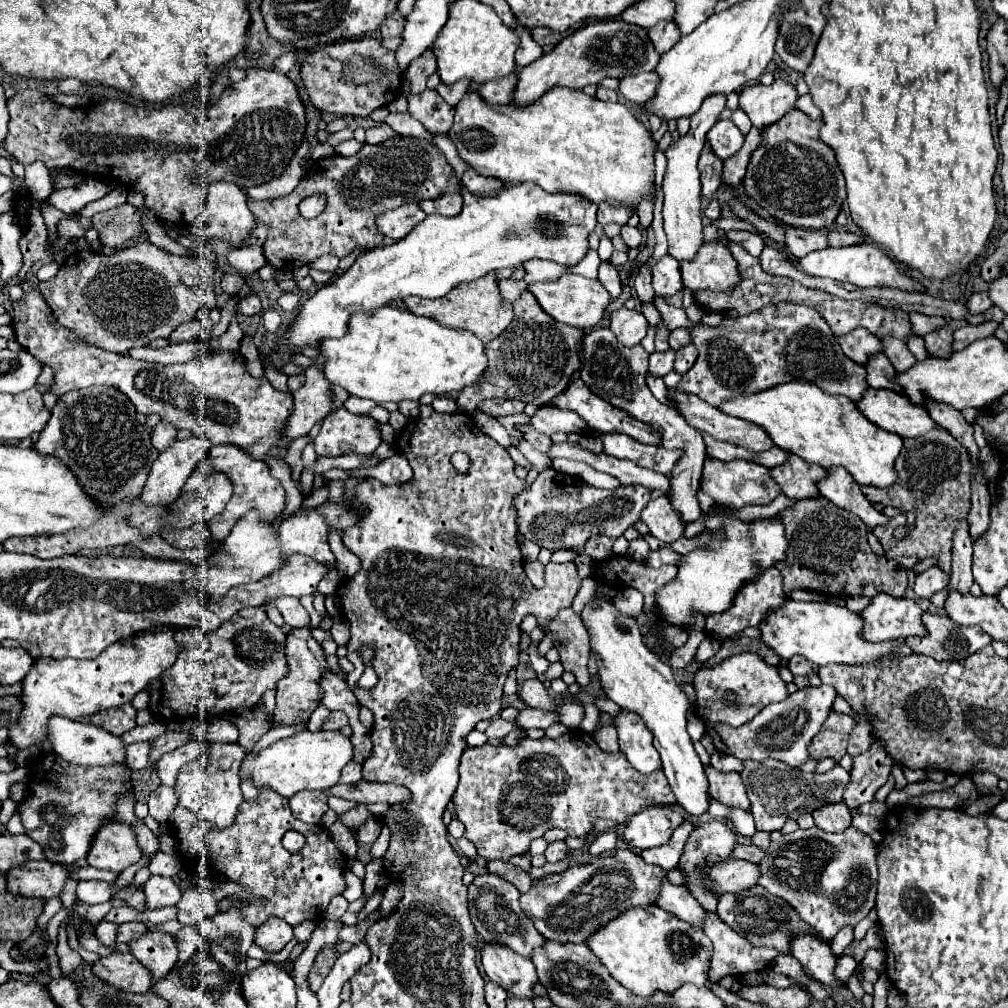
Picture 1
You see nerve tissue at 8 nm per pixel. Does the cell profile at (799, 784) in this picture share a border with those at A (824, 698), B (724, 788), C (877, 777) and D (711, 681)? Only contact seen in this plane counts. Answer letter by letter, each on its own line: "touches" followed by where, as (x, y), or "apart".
A: touches (772, 758)
B: touches (745, 791)
C: touches (846, 787)
D: apart

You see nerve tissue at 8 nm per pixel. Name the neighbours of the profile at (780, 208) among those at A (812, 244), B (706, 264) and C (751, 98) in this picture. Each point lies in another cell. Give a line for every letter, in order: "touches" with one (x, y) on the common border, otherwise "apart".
A: touches (808, 228)
B: apart
C: touches (778, 120)

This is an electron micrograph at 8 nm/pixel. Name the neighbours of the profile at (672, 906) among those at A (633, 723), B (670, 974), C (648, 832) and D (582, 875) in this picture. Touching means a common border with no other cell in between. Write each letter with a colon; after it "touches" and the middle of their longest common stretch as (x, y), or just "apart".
A: apart
B: touches (671, 913)
C: apart
D: touches (660, 889)

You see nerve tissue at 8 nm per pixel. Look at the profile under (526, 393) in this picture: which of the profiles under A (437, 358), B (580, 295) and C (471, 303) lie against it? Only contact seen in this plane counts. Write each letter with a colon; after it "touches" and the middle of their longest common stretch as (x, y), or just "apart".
A: touches (482, 375)
B: touches (552, 316)
C: touches (506, 327)

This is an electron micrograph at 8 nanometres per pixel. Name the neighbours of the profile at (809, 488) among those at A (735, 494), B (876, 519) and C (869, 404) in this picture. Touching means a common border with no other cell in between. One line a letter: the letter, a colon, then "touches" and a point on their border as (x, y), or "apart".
A: touches (775, 481)
B: touches (820, 481)
C: apart

